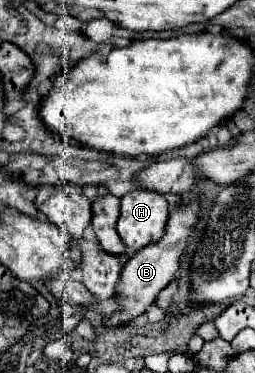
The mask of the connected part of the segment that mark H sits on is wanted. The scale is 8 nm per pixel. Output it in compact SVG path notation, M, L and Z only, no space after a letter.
M133 190L121 198L121 214L117 220L117 232L123 244L131 250L159 240L169 218L167 200L149 190Z

